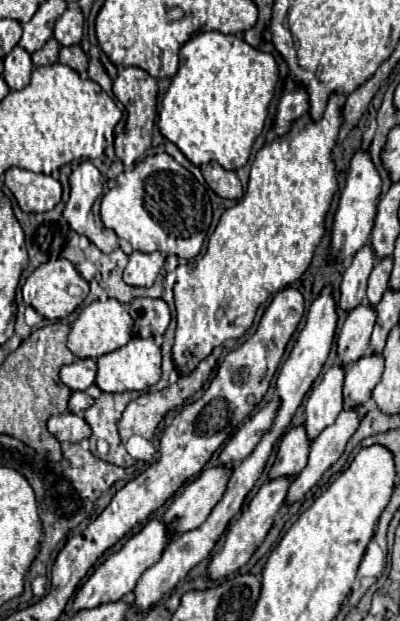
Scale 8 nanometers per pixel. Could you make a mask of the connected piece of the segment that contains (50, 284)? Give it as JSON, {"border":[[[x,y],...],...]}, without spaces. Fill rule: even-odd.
{"border":[[[53,258],[39,266],[23,284],[23,302],[35,308],[47,320],[59,320],[69,316],[89,294],[89,284],[79,276],[75,266],[65,258]]]}

